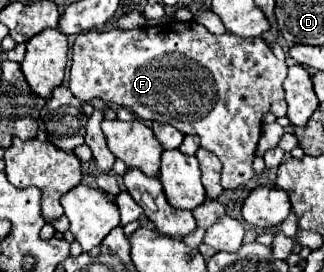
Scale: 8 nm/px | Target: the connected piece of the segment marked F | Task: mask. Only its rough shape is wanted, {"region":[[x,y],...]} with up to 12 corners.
{"region":[[189,20],[89,30],[69,88],[255,176],[287,64]]}

